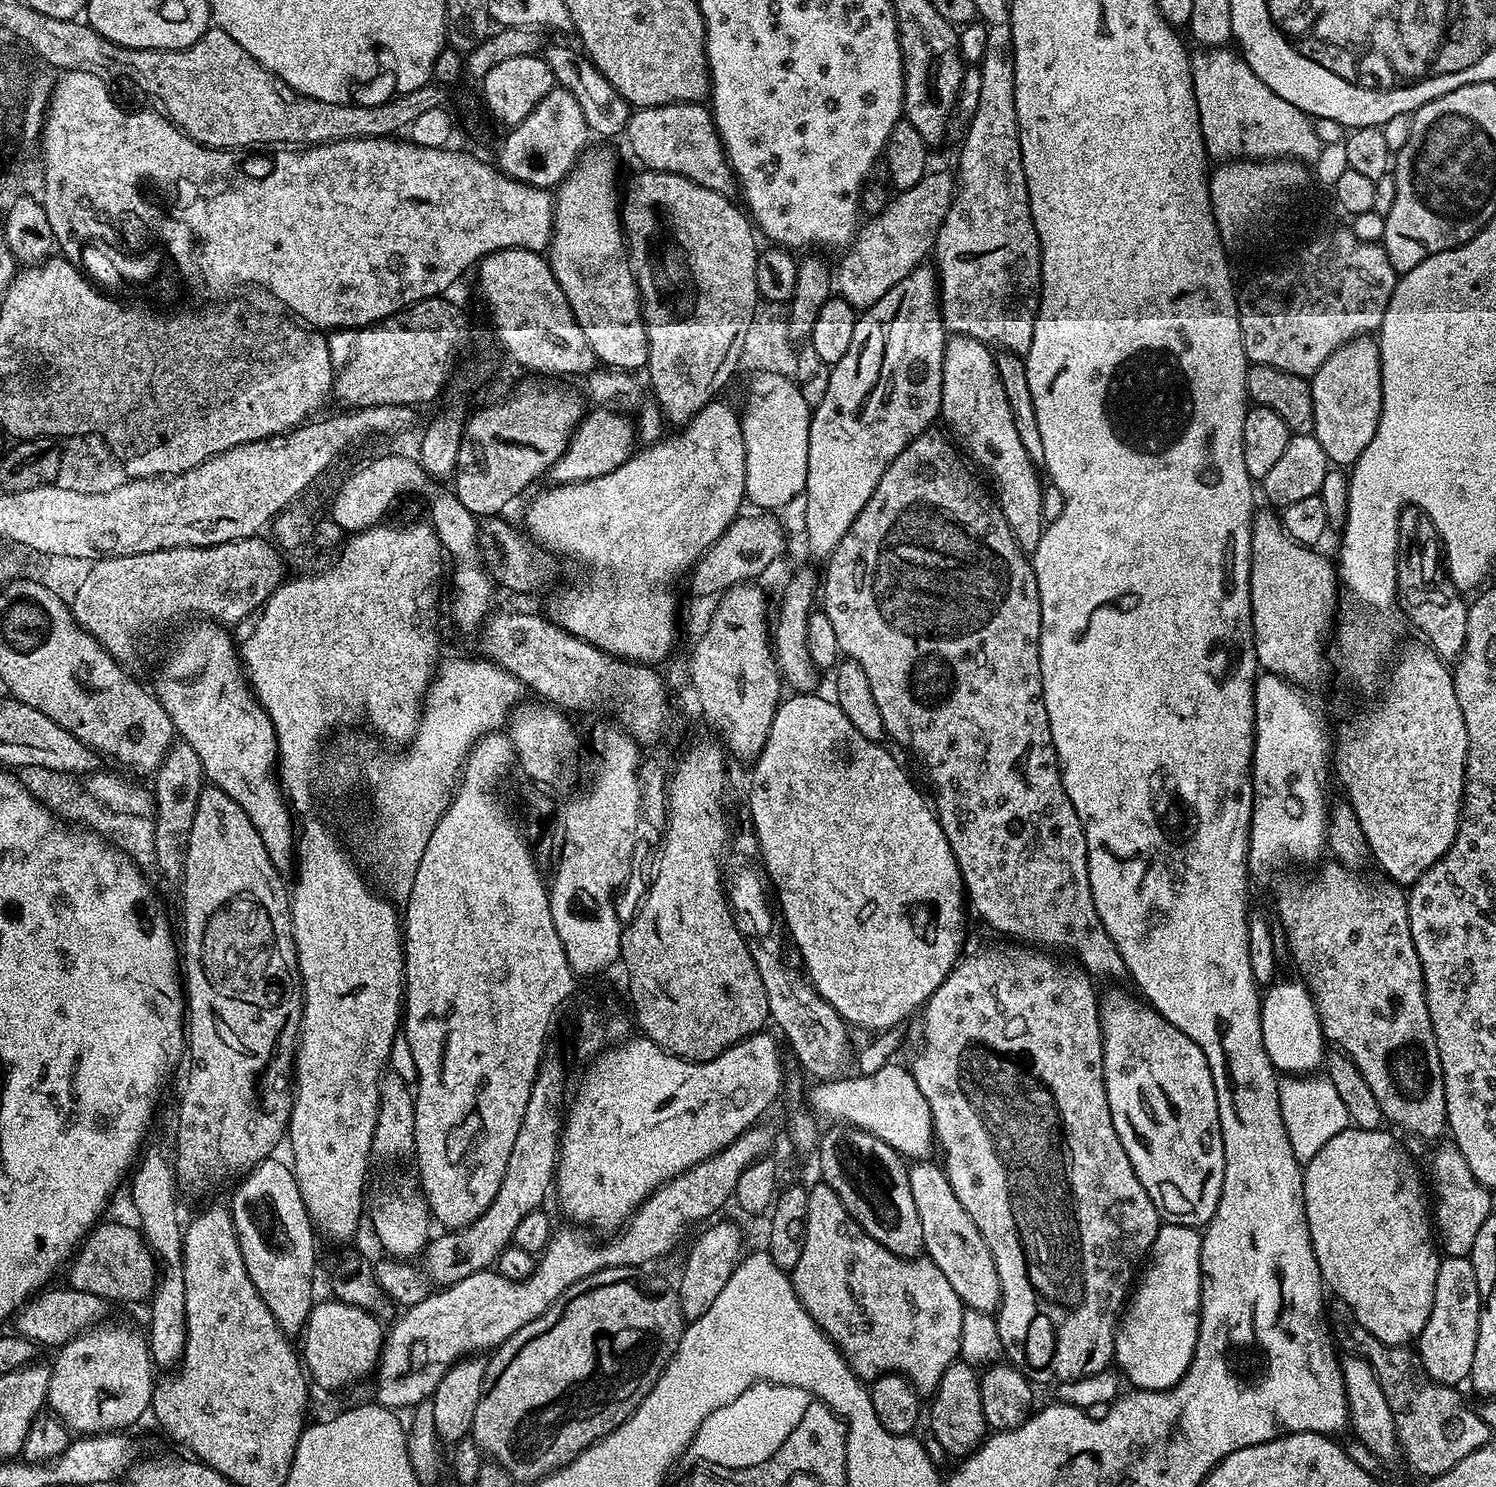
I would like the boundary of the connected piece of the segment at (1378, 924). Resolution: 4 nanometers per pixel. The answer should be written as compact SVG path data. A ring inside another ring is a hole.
M1331 862L1320 872L1313 888L1307 888L1304 884L1292 880L1280 888L1280 897L1276 900L1276 912L1288 931L1288 946L1292 950L1292 956L1300 967L1299 975L1303 983L1312 993L1312 999L1316 1001L1316 1010L1320 1014L1320 1024L1324 1027L1324 1039L1332 1040L1337 1049L1343 1052L1354 1062L1354 1066L1361 1071L1363 1078L1369 1084L1371 1093L1377 1098L1381 1107L1383 1119L1389 1124L1397 1124L1404 1132L1417 1132L1424 1140L1436 1140L1440 1135L1445 1135L1448 1126L1446 1114L1446 1086L1442 1078L1442 1062L1438 1058L1438 1042L1434 1038L1434 1026L1430 1022L1430 1014L1426 1006L1426 994L1424 993L1424 975L1418 958L1418 950L1414 950L1414 938L1410 938L1410 922L1408 921L1408 897L1401 885L1391 882L1383 882L1375 888L1367 884L1360 877L1359 871L1345 867L1339 862Z

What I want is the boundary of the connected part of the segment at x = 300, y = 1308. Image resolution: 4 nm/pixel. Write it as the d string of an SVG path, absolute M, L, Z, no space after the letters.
M266 1159L239 1177L240 1185L232 1196L230 1211L250 1282L254 1282L280 1329L296 1338L303 1333L312 1313L317 1233L302 1202L295 1174L285 1161L283 1164L276 1159Z

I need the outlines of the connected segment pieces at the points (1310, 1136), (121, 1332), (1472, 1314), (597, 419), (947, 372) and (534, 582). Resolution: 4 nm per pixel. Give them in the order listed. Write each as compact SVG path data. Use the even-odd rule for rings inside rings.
M1288 1074L1280 1080L1280 1109L1282 1122L1286 1122L1286 1134L1290 1138L1290 1146L1294 1150L1294 1158L1298 1158L1300 1165L1306 1165L1334 1134L1342 1134L1342 1130L1349 1127L1346 1104L1342 1102L1341 1095L1334 1088L1334 1083L1320 1074Z
M101 1322L75 1336L69 1344L59 1345L56 1361L51 1361L52 1377L47 1407L72 1434L99 1434L128 1430L152 1407L152 1370L149 1343L124 1324Z
M1445 1255L1438 1266L1434 1306L1418 1341L1420 1361L1432 1380L1439 1384L1460 1386L1472 1375L1474 1346L1478 1346L1480 1295L1478 1278L1468 1256Z
M596 406L581 420L562 458L554 462L554 466L546 476L552 484L577 484L602 478L602 474L610 474L610 470L622 466L622 462L630 459L637 448L637 432L633 417L617 412L614 408Z
M952 334L947 337L942 358L940 416L952 427L951 435L968 447L971 463L992 479L990 488L994 499L1000 505L1018 546L1031 554L1046 527L1042 514L1044 488L1040 484L1041 473L1018 438L1014 414L1010 414L1010 402L1006 402L1006 390L1002 390L996 369L996 356L989 345L969 336Z
M484 518L478 524L482 556L490 567L490 575L499 587L501 584L512 592L536 592L559 574L561 561L555 552L537 544L521 529L520 533L514 525L502 521L500 518Z

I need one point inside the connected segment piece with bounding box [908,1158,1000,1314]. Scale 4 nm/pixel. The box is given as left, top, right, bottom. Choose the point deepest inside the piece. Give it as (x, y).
(951, 1241)

